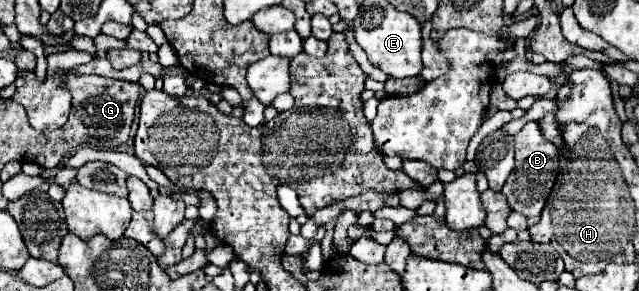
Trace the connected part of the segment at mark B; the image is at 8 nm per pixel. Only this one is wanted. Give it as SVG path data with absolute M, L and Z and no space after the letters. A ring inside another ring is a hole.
M528 121L520 133L514 135L514 149L516 149L516 165L512 173L508 175L508 181L504 183L504 197L508 199L508 205L526 217L540 215L544 209L544 203L554 187L554 181L558 177L560 169L560 149L544 137L540 131L538 121Z

